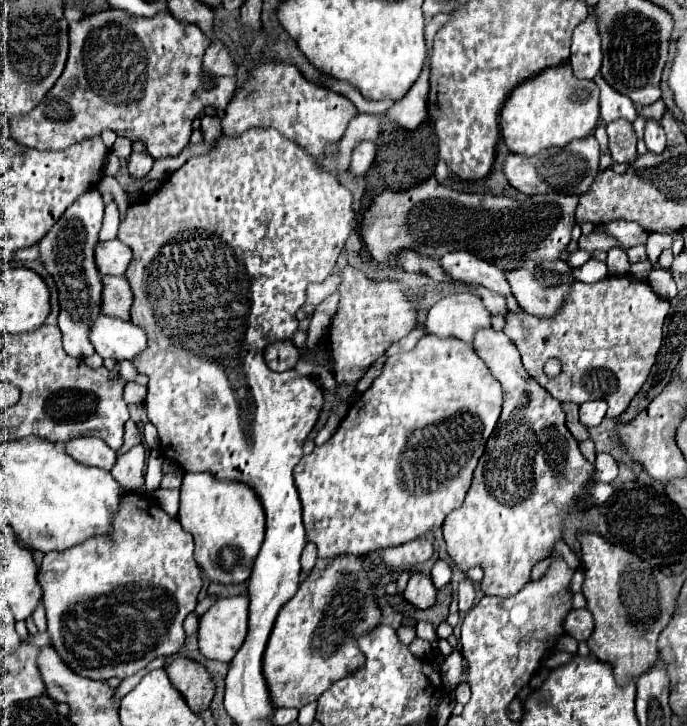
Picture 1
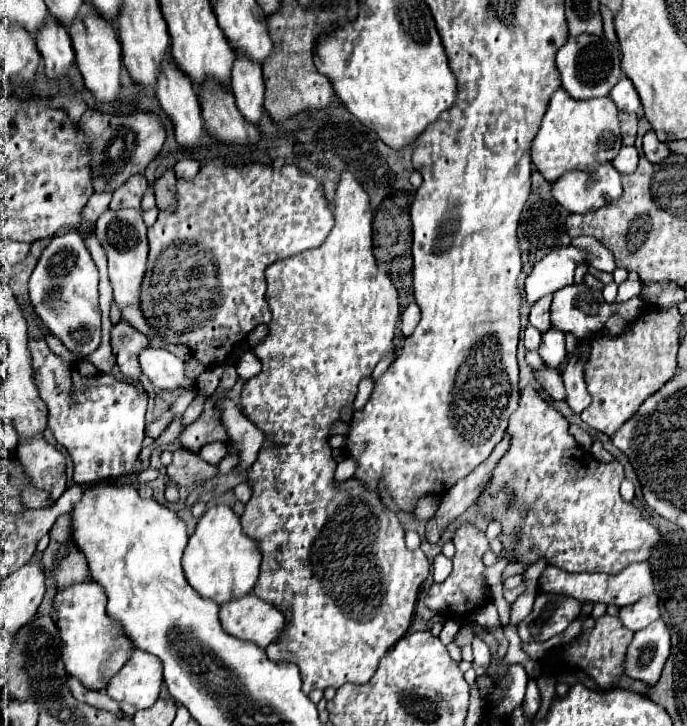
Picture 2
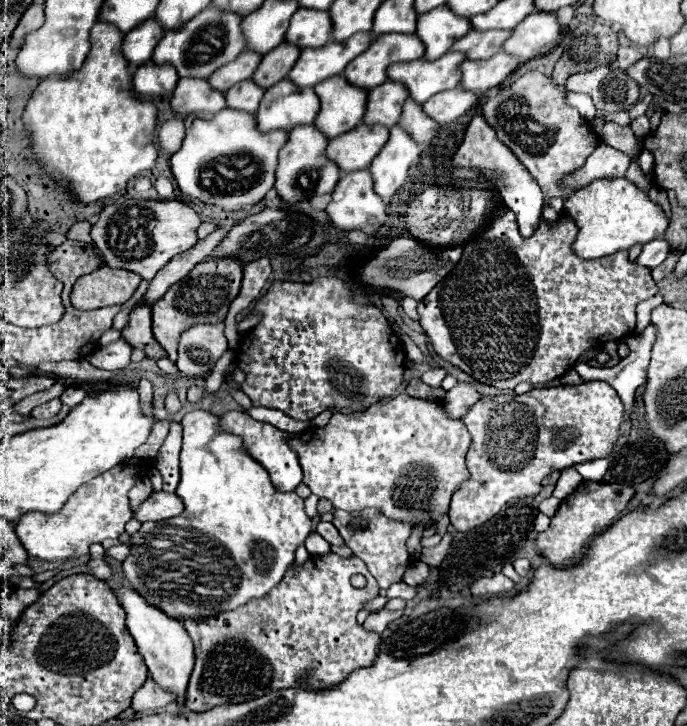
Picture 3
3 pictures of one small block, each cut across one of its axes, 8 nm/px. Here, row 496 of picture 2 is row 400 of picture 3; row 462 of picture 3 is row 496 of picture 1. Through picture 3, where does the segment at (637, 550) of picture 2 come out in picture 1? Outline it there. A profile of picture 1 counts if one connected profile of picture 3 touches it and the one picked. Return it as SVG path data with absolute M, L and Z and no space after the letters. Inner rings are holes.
M492 326L480 328L474 334L472 346L476 354L486 362L492 376L502 384L504 406L492 438L486 442L486 452L474 470L474 480L466 500L444 520L442 530L450 560L458 564L460 570L480 566L484 570L482 592L508 598L530 582L532 566L538 560L548 558L554 542L562 538L564 518L572 508L578 508L584 486L594 474L594 466L582 456L578 442L566 428L560 402L552 398L536 380L528 378L524 366L520 364L518 348L502 330L494 330Z

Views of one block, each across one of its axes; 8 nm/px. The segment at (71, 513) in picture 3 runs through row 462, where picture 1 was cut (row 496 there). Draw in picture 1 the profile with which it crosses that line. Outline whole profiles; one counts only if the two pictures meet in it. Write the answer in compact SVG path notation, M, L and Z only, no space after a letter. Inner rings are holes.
M124 492L120 498L120 508L114 512L112 516L112 532L110 534L102 534L102 536L94 536L84 540L82 544L64 550L64 552L48 552L44 554L40 572L38 572L38 582L44 590L44 608L46 608L46 618L48 618L48 634L52 638L52 646L58 652L58 656L72 666L72 670L78 670L78 674L92 678L92 680L110 680L112 676L116 678L128 678L132 674L136 674L138 670L146 668L148 662L152 662L158 656L172 656L180 650L180 646L184 644L184 630L182 630L182 622L184 618L196 608L198 602L198 592L202 590L202 576L200 576L200 568L192 556L194 552L194 542L192 542L192 534L188 534L180 522L176 518L170 518L156 502L154 496L150 494L136 494L136 492Z

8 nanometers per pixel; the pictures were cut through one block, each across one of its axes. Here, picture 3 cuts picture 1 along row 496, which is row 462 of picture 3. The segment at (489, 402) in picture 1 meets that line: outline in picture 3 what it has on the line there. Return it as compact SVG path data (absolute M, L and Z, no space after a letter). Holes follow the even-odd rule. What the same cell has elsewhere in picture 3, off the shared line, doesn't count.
M400 394L388 404L374 404L364 412L334 414L324 428L308 428L292 436L290 446L300 458L304 484L312 494L328 498L340 510L376 508L392 520L406 520L410 524L434 524L448 512L458 484L468 478L464 460L470 448L470 434L466 426L460 420L448 418L440 402L410 398L408 394Z

